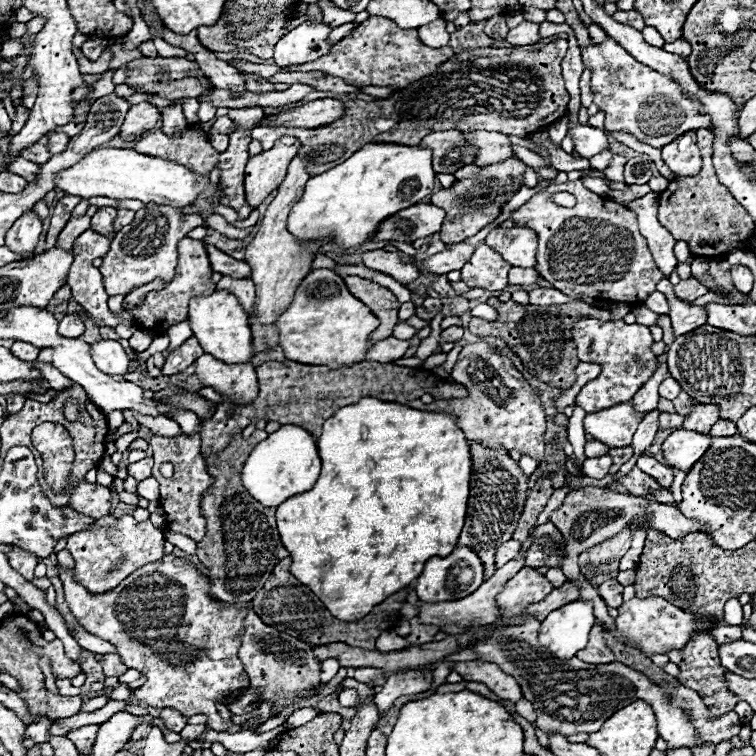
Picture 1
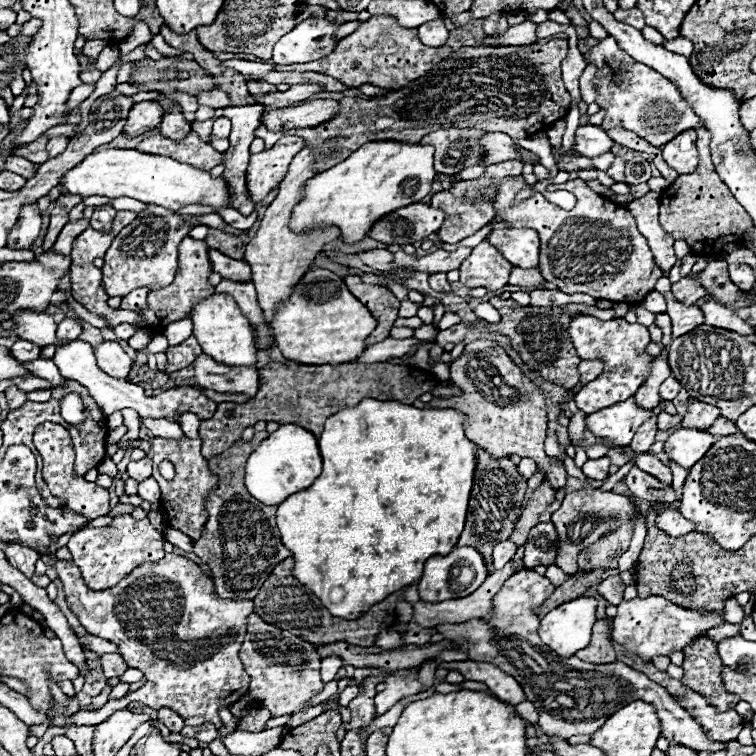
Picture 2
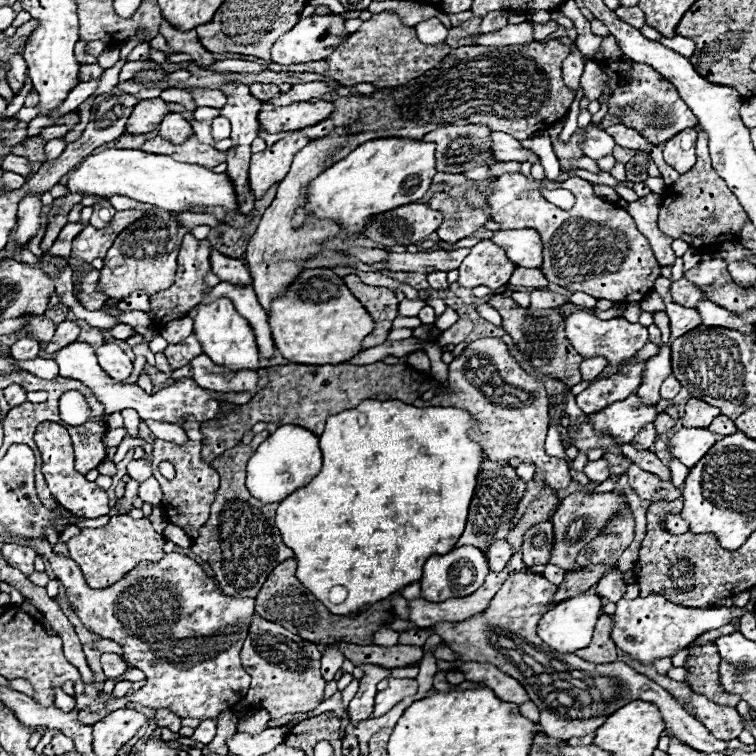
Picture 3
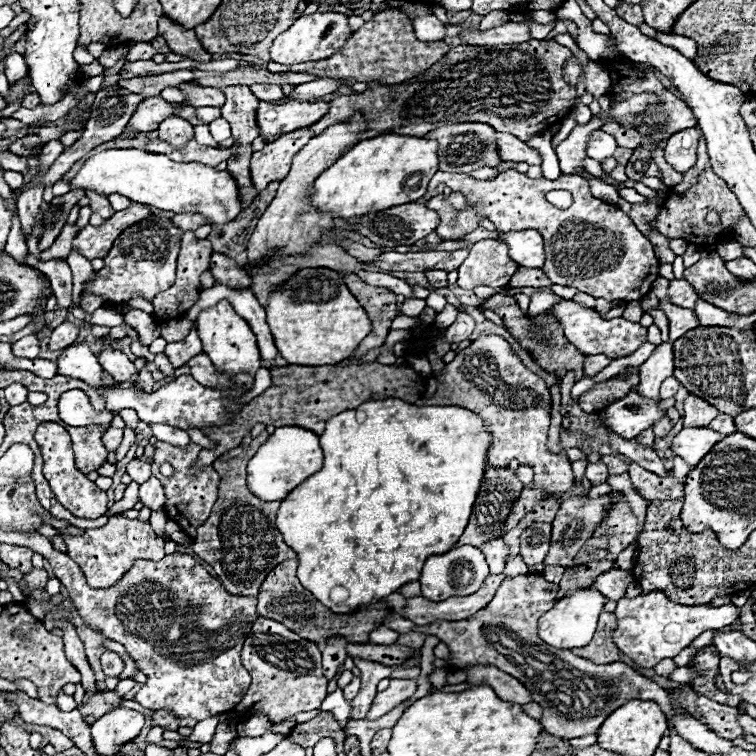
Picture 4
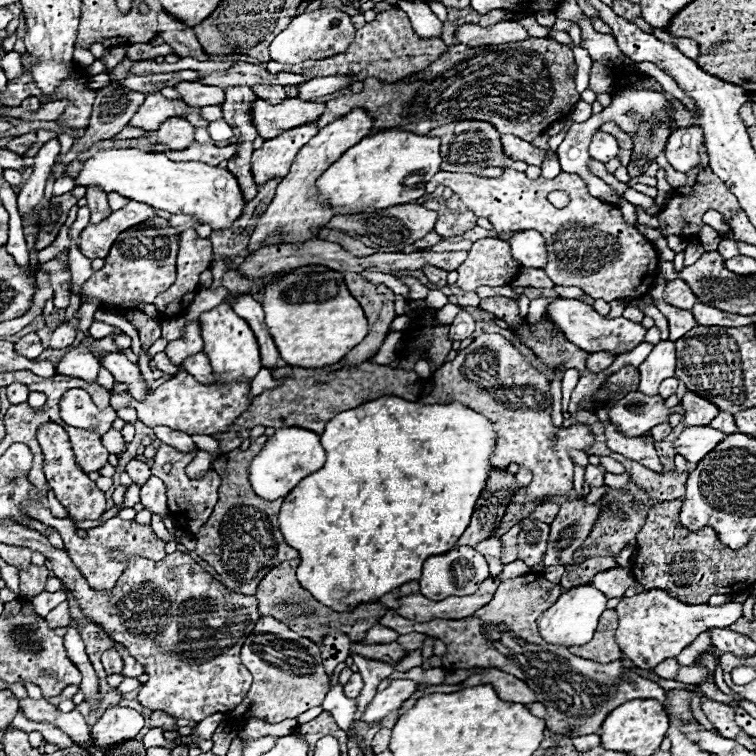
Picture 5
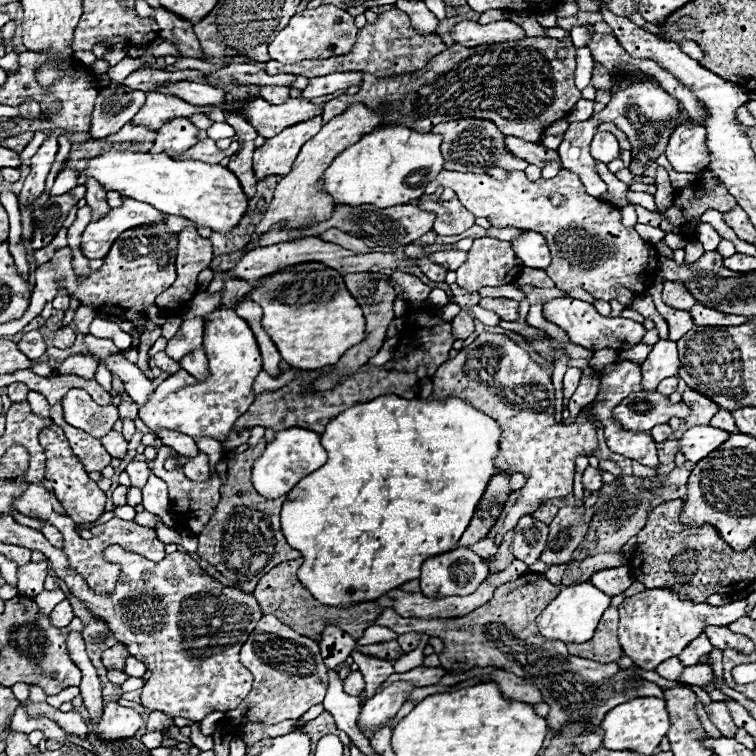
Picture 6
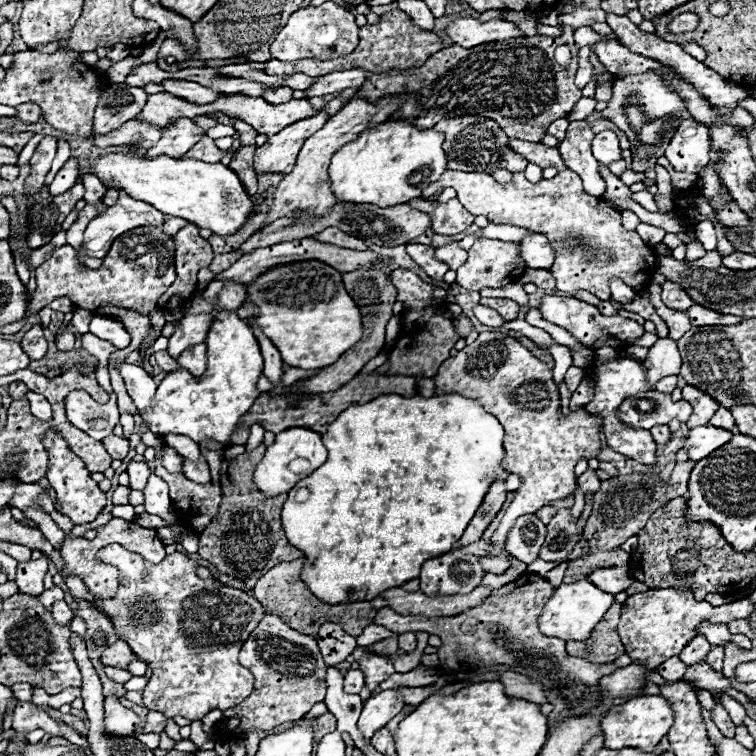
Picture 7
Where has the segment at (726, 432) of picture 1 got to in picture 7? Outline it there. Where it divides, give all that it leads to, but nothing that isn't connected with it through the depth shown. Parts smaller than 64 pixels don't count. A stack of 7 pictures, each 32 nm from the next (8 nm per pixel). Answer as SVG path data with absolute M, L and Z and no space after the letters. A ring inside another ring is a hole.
M718 408L718 412L712 416L710 424L716 424L716 428L728 428L730 432L734 430L734 418L732 418L730 410L726 410L726 408Z

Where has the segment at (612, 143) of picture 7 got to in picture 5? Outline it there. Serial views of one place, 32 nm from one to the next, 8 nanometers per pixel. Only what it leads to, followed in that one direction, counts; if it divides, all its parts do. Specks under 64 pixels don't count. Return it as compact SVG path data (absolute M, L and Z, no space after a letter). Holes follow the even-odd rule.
M596 132L592 136L592 142L590 142L590 148L588 148L590 156L594 160L600 160L600 162L608 162L610 158L616 158L616 152L618 152L618 144L616 144L616 138L612 134L606 134L606 132Z

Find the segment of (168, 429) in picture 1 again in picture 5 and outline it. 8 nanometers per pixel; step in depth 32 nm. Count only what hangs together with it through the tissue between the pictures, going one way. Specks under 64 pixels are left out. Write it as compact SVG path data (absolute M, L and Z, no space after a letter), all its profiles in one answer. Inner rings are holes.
M154 426L154 436L160 440L160 442L166 442L178 450L190 450L194 446L192 438L182 432L182 430L174 430L174 428L168 428L168 426Z

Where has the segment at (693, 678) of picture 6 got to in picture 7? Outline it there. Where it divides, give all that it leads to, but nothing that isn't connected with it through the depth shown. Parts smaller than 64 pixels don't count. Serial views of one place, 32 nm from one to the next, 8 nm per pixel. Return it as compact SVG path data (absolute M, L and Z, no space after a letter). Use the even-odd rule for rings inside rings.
M700 662L700 664L694 664L694 666L688 666L686 668L686 674L682 676L682 680L692 680L692 684L696 684L698 688L704 688L704 690L724 690L724 688L732 688L730 680L724 678L722 674L714 672L708 664Z

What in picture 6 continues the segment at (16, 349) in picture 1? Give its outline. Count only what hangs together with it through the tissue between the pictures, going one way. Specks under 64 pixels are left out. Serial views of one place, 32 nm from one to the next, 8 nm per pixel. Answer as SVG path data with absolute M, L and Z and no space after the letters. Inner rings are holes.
M40 330L28 332L26 338L18 342L18 348L20 348L20 352L24 352L24 356L28 356L30 360L40 358L40 356L46 352L46 344L44 344L44 340L42 340Z

